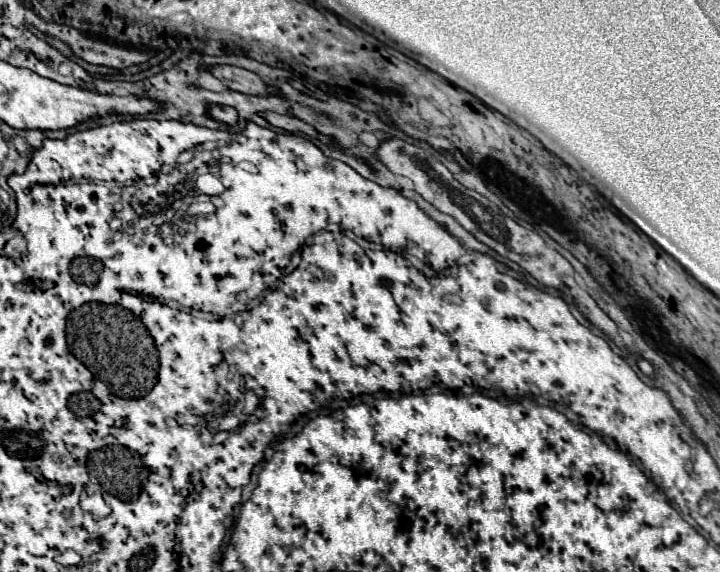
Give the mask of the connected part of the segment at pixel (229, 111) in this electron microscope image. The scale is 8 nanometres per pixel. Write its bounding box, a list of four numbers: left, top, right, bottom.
[206,105,238,127]

